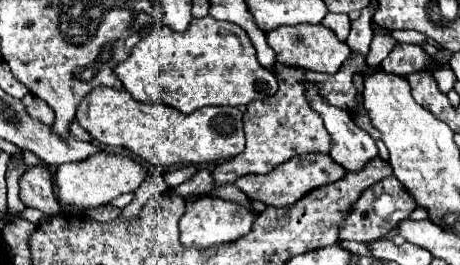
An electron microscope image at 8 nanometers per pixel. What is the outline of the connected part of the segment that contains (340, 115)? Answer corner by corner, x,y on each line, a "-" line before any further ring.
306,83
306,101
324,119
324,127
332,137
330,157
336,163
348,171
358,171
366,161
378,155
374,139
352,121
348,111
340,111
340,107
326,103
326,99
318,95
318,87
314,83

